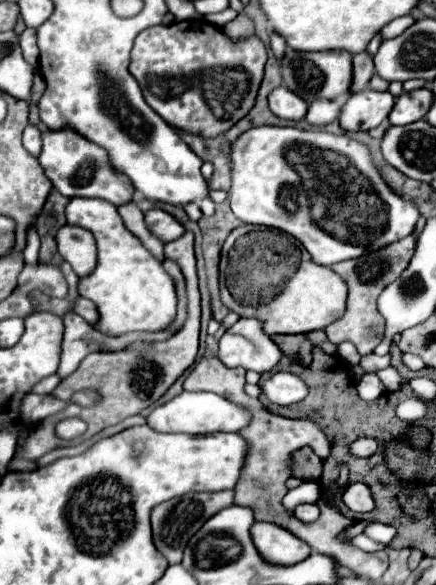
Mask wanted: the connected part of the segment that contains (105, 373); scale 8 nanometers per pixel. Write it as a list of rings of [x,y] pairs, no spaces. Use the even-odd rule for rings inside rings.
[[[177,262],[177,264],[179,264],[179,268],[185,276],[185,288],[187,288],[187,320],[185,320],[183,328],[179,332],[175,332],[165,342],[133,342],[125,350],[119,350],[119,352],[93,352],[93,354],[89,354],[81,362],[81,366],[51,392],[51,396],[69,402],[67,408],[63,408],[61,412],[57,412],[57,414],[35,424],[33,432],[27,436],[27,440],[17,450],[19,458],[37,460],[39,456],[47,454],[49,450],[53,450],[57,446],[79,444],[79,442],[91,438],[93,434],[101,432],[103,428],[113,426],[113,424],[125,420],[127,416],[139,414],[141,410],[145,410],[147,406],[157,402],[167,392],[167,388],[195,362],[197,348],[199,348],[199,318],[201,318],[197,272],[195,272],[195,262]],[[83,388],[99,390],[103,400],[93,408],[81,408],[77,404],[71,404],[71,394],[77,392],[77,390],[83,390]],[[71,416],[83,418],[87,422],[87,432],[83,436],[75,438],[75,440],[57,438],[55,424],[59,420],[71,418]]]

